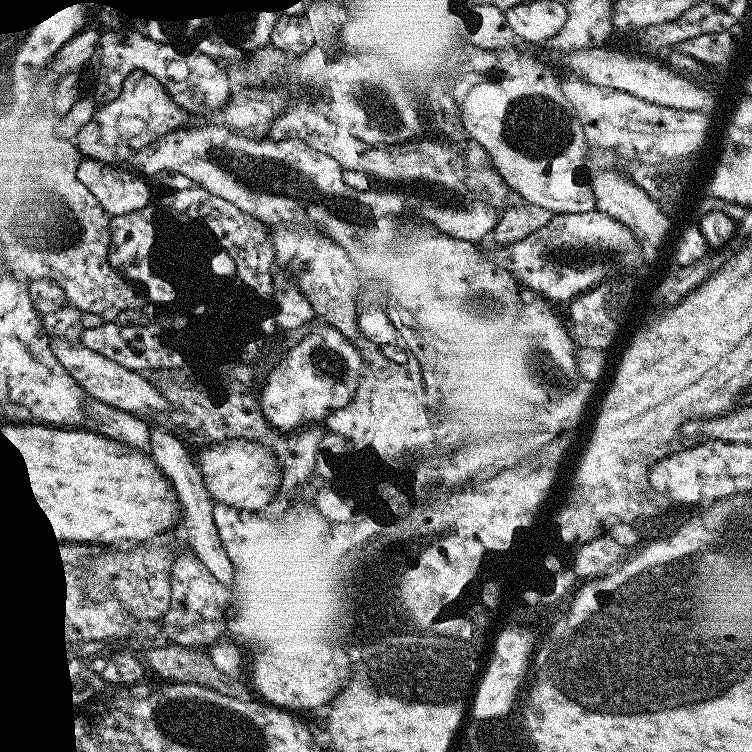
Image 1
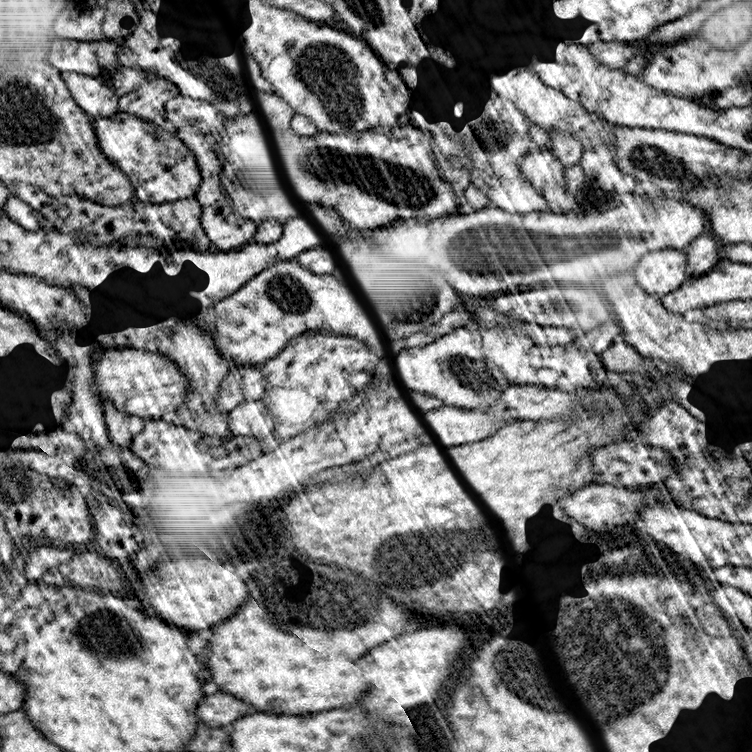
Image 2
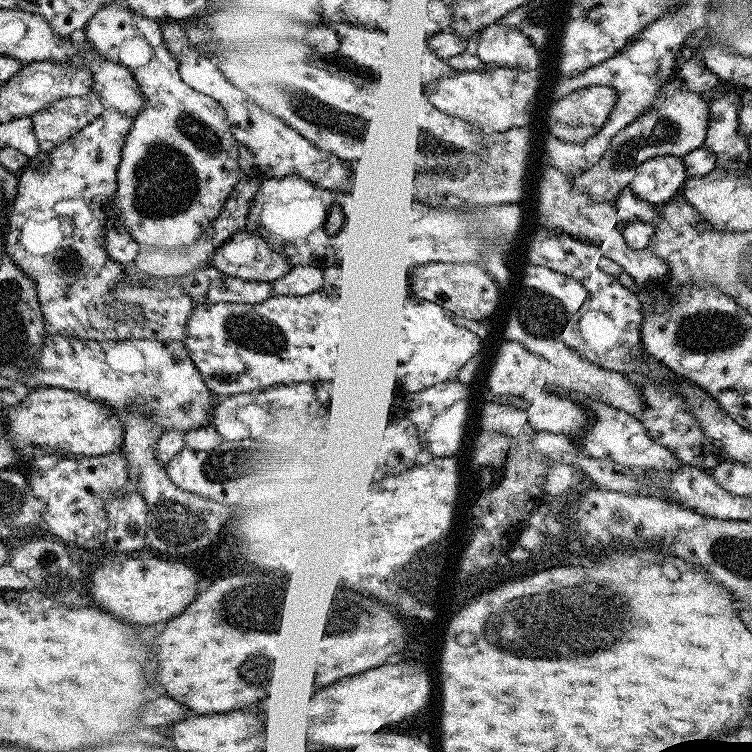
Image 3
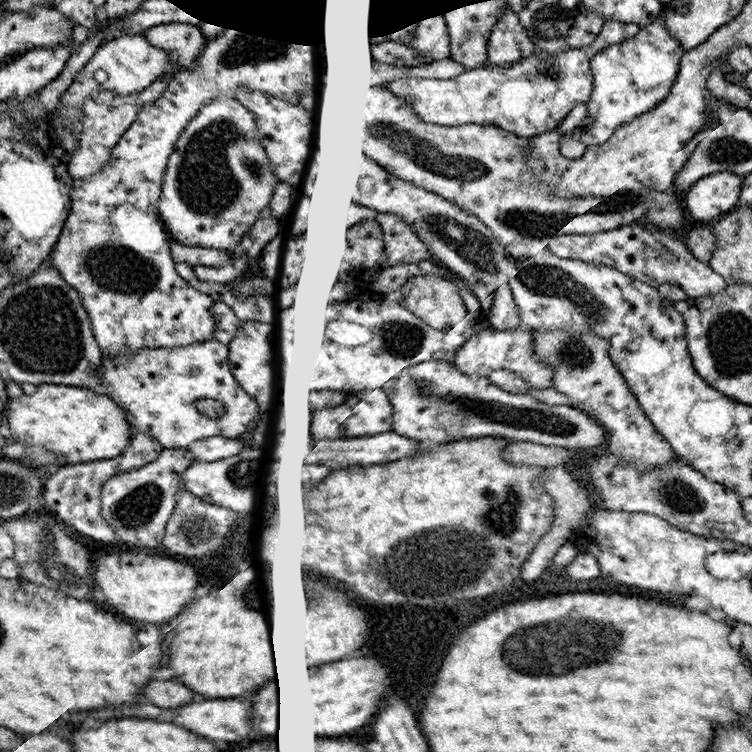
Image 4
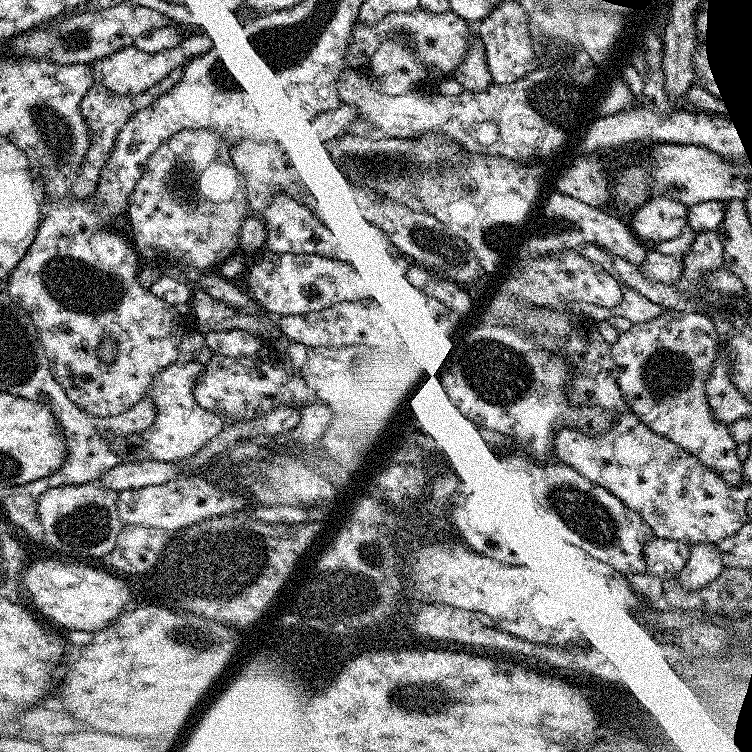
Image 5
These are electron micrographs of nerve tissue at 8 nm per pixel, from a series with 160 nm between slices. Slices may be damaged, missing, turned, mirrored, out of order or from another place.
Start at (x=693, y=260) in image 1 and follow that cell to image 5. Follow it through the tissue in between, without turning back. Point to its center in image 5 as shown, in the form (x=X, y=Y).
(x=665, y=218)

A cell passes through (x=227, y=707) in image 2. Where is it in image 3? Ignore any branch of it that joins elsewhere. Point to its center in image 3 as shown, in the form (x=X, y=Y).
(x=160, y=713)

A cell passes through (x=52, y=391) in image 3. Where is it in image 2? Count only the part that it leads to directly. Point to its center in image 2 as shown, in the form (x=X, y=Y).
(x=143, y=384)

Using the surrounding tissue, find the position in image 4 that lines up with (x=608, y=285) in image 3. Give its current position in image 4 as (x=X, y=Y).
(x=649, y=309)

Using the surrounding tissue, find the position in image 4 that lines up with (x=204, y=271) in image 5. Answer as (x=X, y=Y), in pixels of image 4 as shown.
(x=240, y=251)

